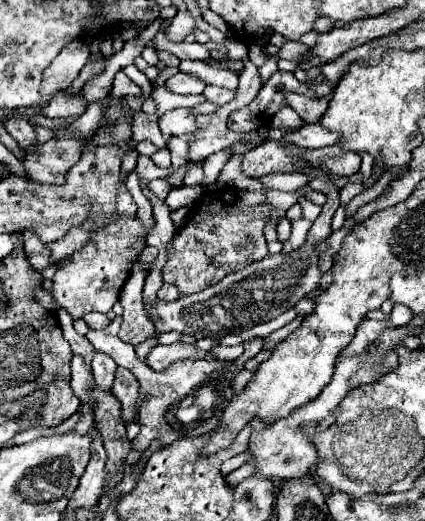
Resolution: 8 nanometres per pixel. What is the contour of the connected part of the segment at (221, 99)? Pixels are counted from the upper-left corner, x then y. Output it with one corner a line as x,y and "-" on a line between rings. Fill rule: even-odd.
208,85
206,89
204,89
204,97
208,99
208,101
212,101
212,103
216,103
216,105
224,105
224,103
228,103
228,101
232,101
234,99
234,91
232,89
224,89
224,87
214,87
214,85

